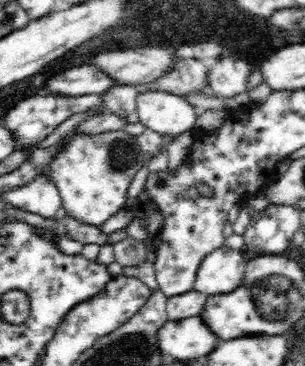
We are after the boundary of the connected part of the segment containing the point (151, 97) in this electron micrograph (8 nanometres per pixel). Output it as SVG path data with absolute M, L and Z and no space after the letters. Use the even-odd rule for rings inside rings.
M149 90L136 96L136 106L139 121L162 135L174 137L195 127L194 107L178 94Z

